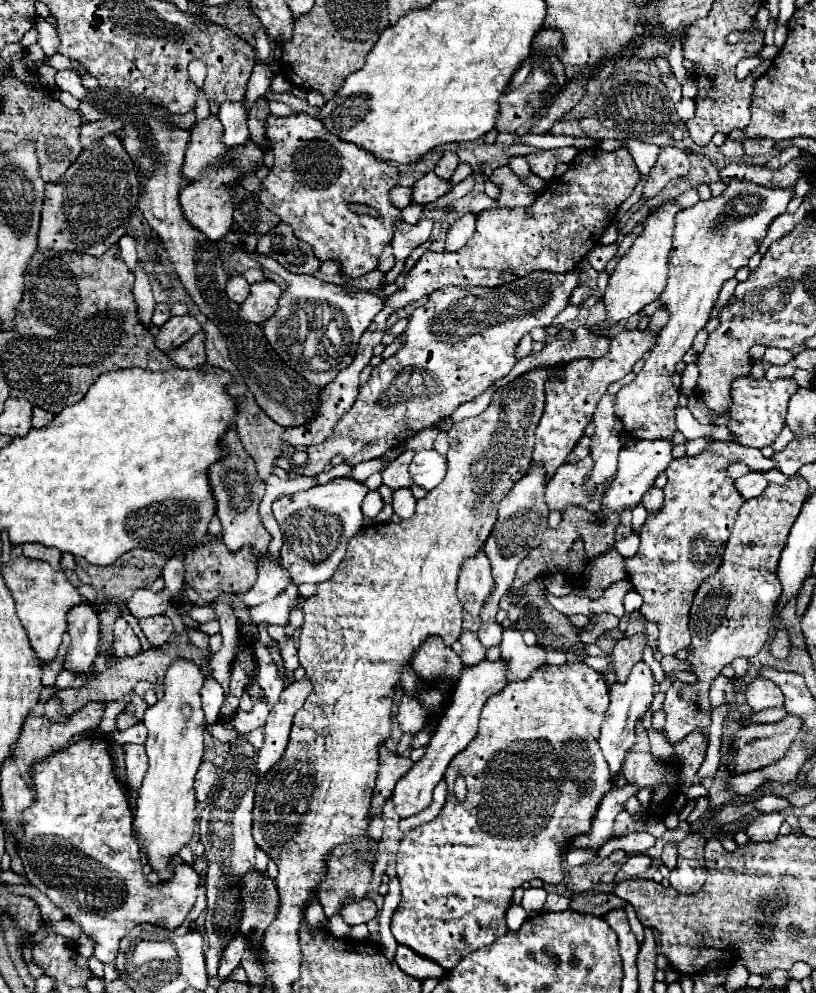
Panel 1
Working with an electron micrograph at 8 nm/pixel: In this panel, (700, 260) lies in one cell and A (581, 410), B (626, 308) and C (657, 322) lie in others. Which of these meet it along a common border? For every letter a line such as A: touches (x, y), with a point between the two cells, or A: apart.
A: touches (652, 346)
B: touches (668, 255)
C: touches (667, 319)

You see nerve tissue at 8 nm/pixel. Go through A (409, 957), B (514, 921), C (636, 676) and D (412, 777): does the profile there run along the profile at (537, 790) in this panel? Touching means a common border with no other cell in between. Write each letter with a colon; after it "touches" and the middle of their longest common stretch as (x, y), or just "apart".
A: touches (423, 956)
B: touches (504, 916)
C: touches (608, 697)
D: touches (477, 727)

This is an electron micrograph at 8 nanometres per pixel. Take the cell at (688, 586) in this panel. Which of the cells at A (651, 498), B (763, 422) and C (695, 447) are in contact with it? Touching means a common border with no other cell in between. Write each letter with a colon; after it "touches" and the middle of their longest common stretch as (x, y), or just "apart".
A: touches (662, 503)
B: touches (745, 445)
C: touches (700, 452)

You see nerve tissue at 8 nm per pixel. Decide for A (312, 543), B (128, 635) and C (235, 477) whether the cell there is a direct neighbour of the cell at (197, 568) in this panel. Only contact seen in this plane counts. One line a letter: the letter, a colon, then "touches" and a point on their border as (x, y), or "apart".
A: apart
B: apart
C: touches (239, 549)

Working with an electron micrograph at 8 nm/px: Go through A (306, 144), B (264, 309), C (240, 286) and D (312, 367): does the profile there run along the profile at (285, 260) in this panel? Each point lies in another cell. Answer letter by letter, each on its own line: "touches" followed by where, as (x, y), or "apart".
A: touches (302, 240)
B: apart
C: apart
D: touches (283, 266)

